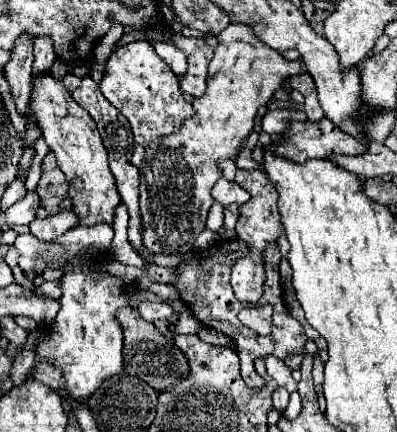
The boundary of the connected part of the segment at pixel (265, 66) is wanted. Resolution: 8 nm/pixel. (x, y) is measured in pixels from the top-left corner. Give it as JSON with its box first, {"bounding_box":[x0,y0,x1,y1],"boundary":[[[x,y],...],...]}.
{"bounding_box":[140,23,300,255],"boundary":[[[232,23],[224,31],[220,31],[216,39],[218,39],[218,47],[214,49],[214,59],[210,61],[206,91],[204,95],[192,101],[192,107],[196,111],[194,117],[184,119],[180,131],[176,131],[174,135],[166,135],[164,139],[158,139],[144,147],[146,153],[140,165],[140,213],[144,225],[142,241],[152,253],[176,255],[176,253],[188,253],[194,247],[196,237],[206,227],[208,209],[214,203],[210,191],[214,183],[222,177],[218,163],[236,157],[240,153],[242,143],[252,133],[256,111],[270,101],[270,97],[274,95],[276,89],[280,89],[284,79],[300,71],[298,61],[286,61],[278,51],[254,39],[254,33],[248,27]]]}

